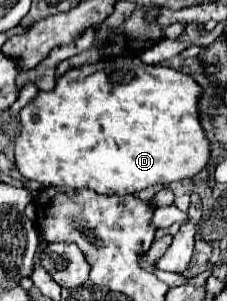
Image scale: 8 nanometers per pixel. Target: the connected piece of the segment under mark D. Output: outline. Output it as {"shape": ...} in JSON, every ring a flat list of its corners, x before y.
{"shape":[[138,56,68,70,52,92,42,92,20,110,22,132,16,138,16,165,23,177,44,186,90,188,98,194,134,194,154,184,190,180,210,162,210,142,200,124,200,84,168,66,144,64]]}

